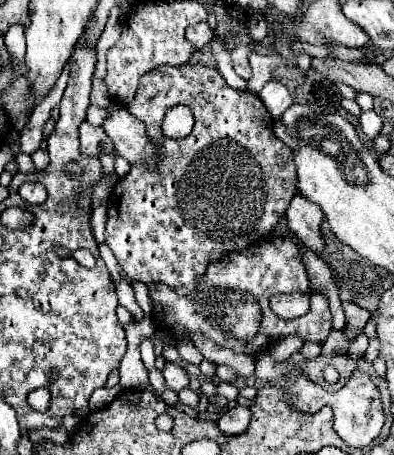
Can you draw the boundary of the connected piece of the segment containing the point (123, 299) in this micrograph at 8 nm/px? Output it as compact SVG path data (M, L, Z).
M120 277L118 281L112 281L112 285L114 285L114 289L118 289L116 293L118 293L118 301L120 301L120 305L122 307L126 307L132 315L134 315L134 319L144 319L144 313L142 313L142 309L138 307L138 303L136 303L136 299L134 299L134 291L132 291L132 285L124 279L124 277Z

